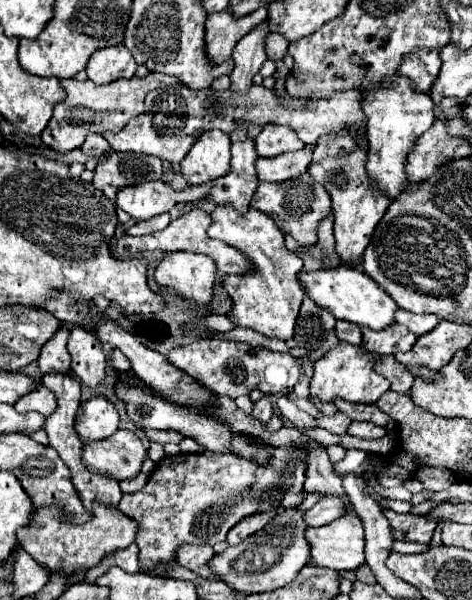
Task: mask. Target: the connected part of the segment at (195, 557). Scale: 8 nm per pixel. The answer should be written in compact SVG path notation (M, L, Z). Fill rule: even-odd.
M184 545L178 549L178 565L188 567L202 577L214 577L214 573L210 571L210 559L214 555L214 549L208 545Z

